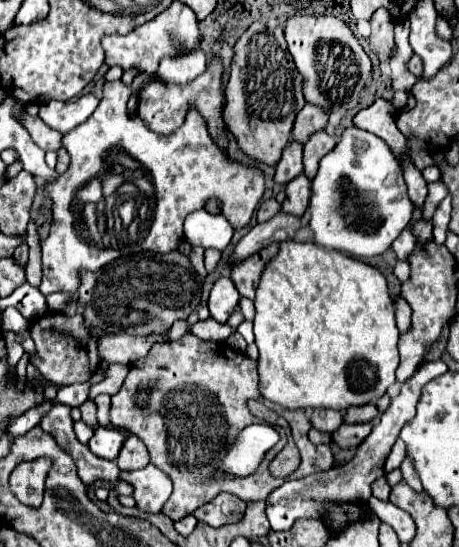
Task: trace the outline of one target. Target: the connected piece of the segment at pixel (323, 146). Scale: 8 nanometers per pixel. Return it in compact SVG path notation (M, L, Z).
M324 130L310 136L310 140L304 144L304 174L310 176L310 180L316 176L318 162L322 156L326 156L336 146L336 138L328 136Z

